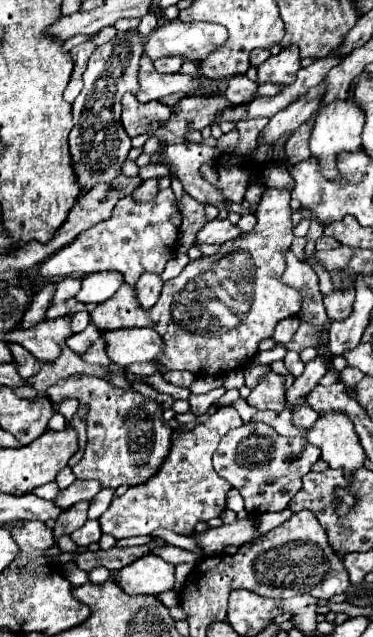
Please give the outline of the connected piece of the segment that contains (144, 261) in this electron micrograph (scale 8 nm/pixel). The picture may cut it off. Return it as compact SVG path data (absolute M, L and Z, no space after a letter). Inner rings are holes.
M171 188L159 190L159 194L145 204L137 204L131 196L125 196L117 202L111 216L93 228L81 232L77 240L73 240L61 252L55 252L39 266L39 276L55 278L69 274L91 274L91 272L109 272L117 270L123 274L125 282L133 286L143 272L161 274L167 260L173 256L177 242L177 228L171 224L171 214L175 212L175 198Z

